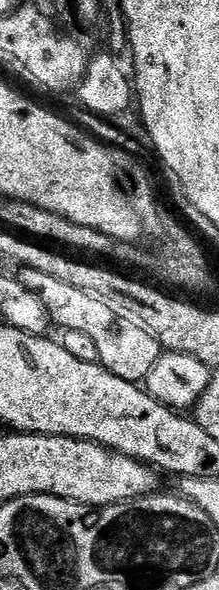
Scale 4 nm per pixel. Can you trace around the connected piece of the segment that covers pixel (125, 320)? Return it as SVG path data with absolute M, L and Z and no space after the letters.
M21 267L19 271L18 279L22 286L42 298L42 306L46 306L51 321L85 336L96 347L96 352L100 355L97 356L99 363L123 380L147 381L162 349L155 334L140 320L135 307L112 298L95 296L86 290L78 290L78 286L70 286L59 278L50 278L50 274L42 274L42 270Z

